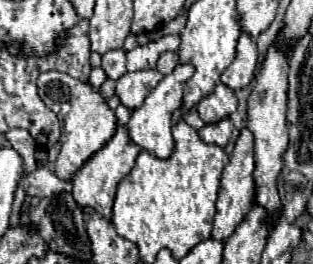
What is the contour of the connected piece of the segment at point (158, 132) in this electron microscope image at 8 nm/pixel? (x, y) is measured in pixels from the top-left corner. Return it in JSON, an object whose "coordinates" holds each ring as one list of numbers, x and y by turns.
{"coordinates":[[178,65,170,75,166,75,150,91,150,95,144,101,144,105,138,107,138,109,134,109,132,115,130,115,130,121,128,121,128,137,130,137,130,141,134,145,138,145,140,149,148,151,150,155,158,157,158,159,168,159,172,155,174,139,172,139,172,133,170,133,170,127,172,127,170,115,174,113,174,109,180,107,184,85,192,77,192,73,194,73,194,67,190,67,190,65]]}

